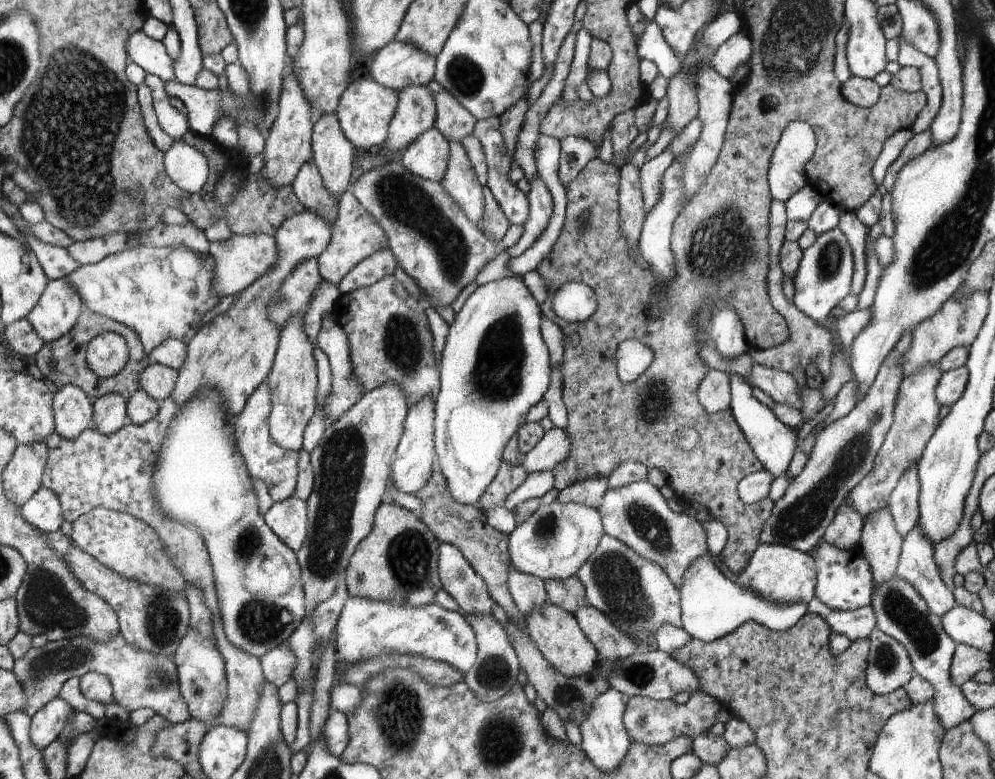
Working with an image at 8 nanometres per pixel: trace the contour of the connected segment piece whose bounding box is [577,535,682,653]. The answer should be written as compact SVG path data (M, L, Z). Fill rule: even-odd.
M602 535L594 554L580 566L578 578L585 588L587 604L606 614L606 618L640 644L639 652L657 650L654 632L662 624L682 628L680 591L668 574L654 562L638 556L626 544Z

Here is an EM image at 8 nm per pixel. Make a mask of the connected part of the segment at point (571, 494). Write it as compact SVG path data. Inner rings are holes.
M607 477L590 478L582 482L574 482L572 486L563 488L556 498L555 502L560 504L570 504L570 502L581 502L590 506L590 508L600 508L600 500L606 494L608 487Z

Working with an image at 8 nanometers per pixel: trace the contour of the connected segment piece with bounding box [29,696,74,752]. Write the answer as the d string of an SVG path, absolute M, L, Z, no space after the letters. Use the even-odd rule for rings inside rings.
M59 696L50 700L30 720L30 742L40 752L46 750L60 736L66 726L66 720L73 715L74 711L68 706L68 702L64 702Z

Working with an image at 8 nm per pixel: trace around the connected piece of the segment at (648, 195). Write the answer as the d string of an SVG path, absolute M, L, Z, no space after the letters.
M670 142L668 146L652 160L646 160L640 169L640 190L644 196L644 210L646 215L652 211L652 208L660 202L662 196L662 178L670 164L672 164L673 156L670 152Z

